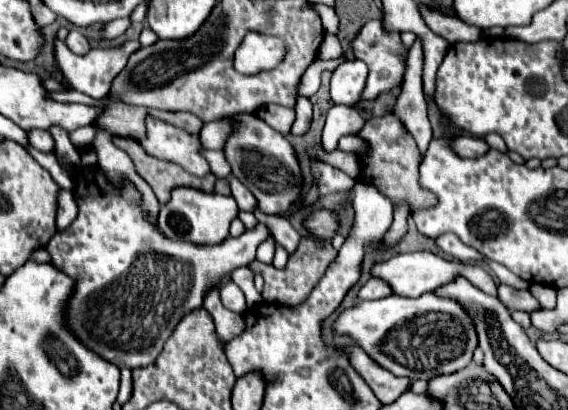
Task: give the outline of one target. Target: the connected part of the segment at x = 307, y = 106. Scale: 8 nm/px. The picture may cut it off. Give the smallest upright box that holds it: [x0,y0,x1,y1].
[291,97,311,135]

